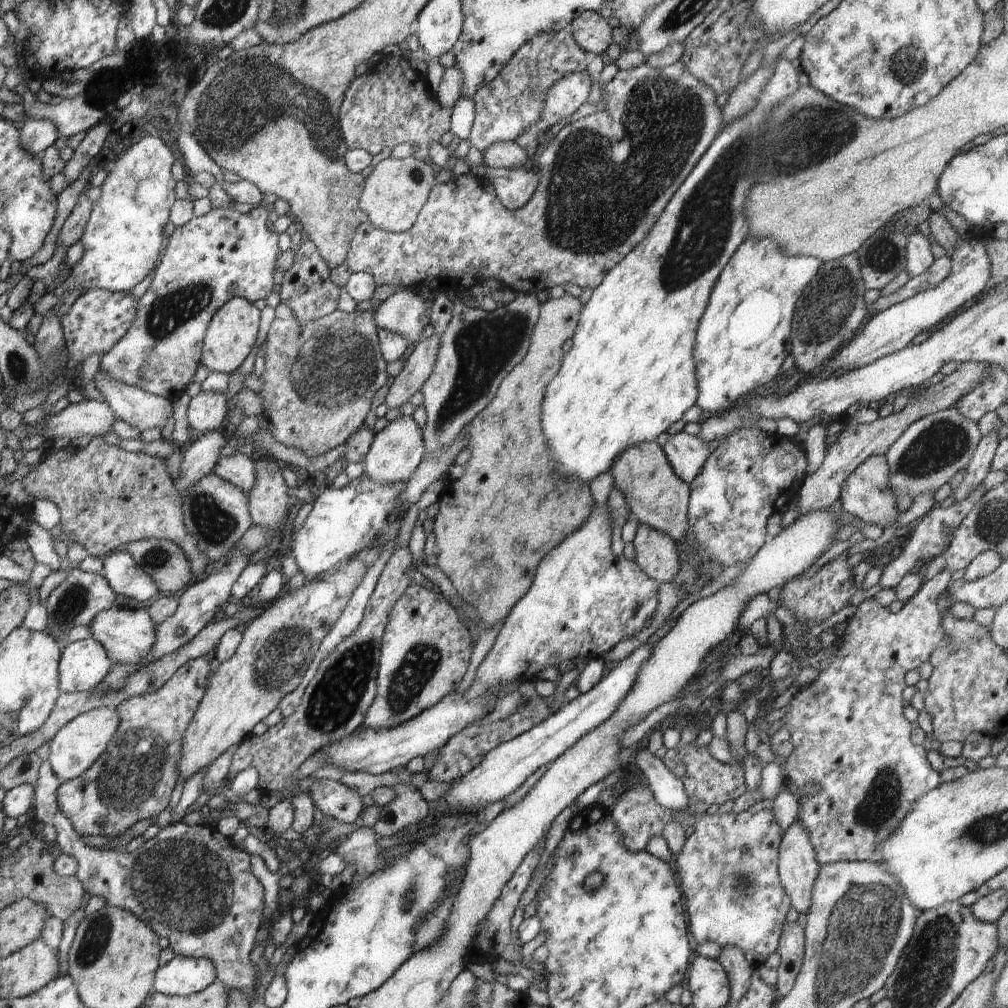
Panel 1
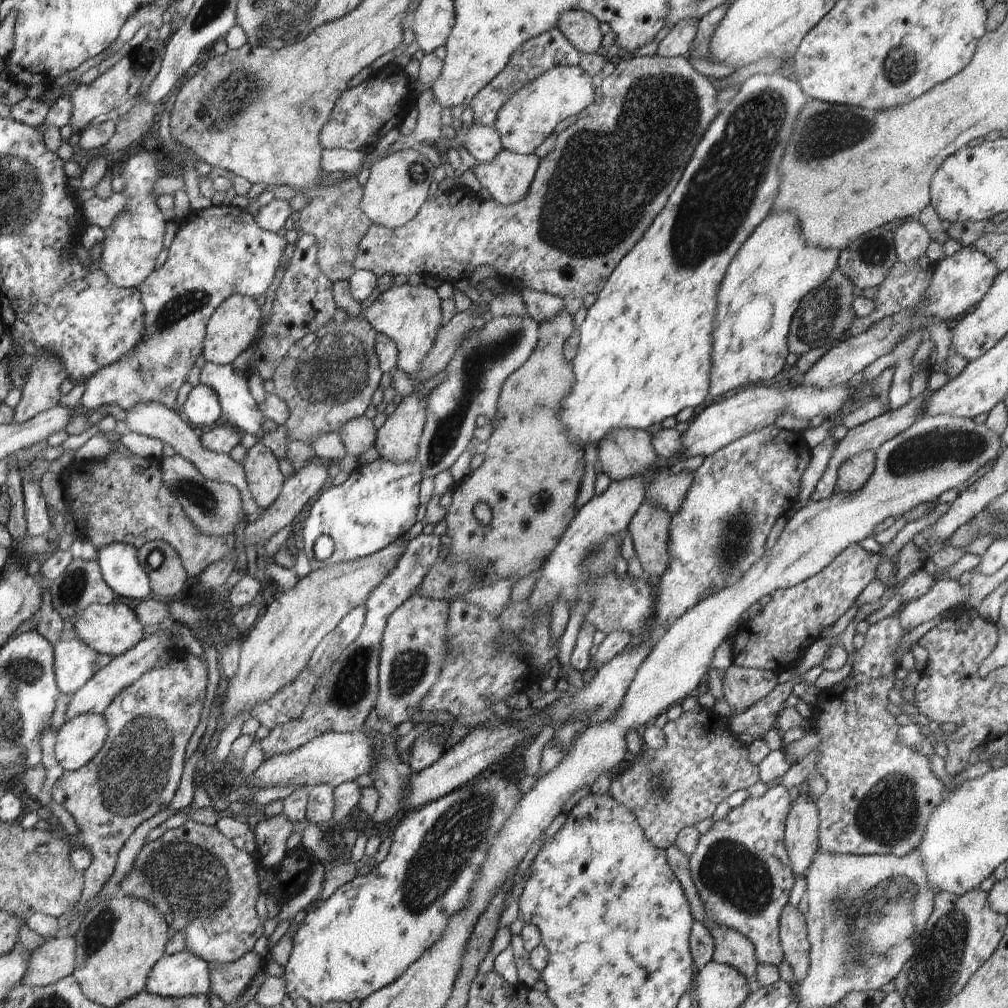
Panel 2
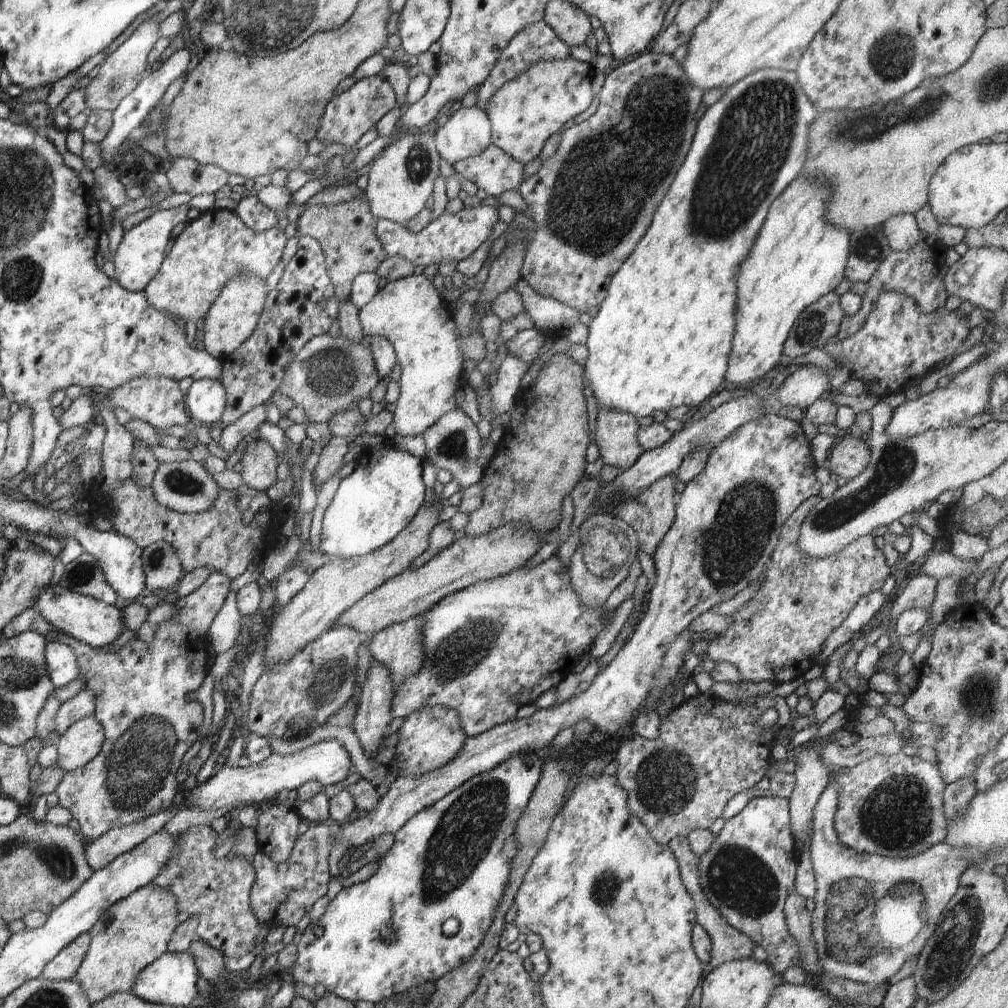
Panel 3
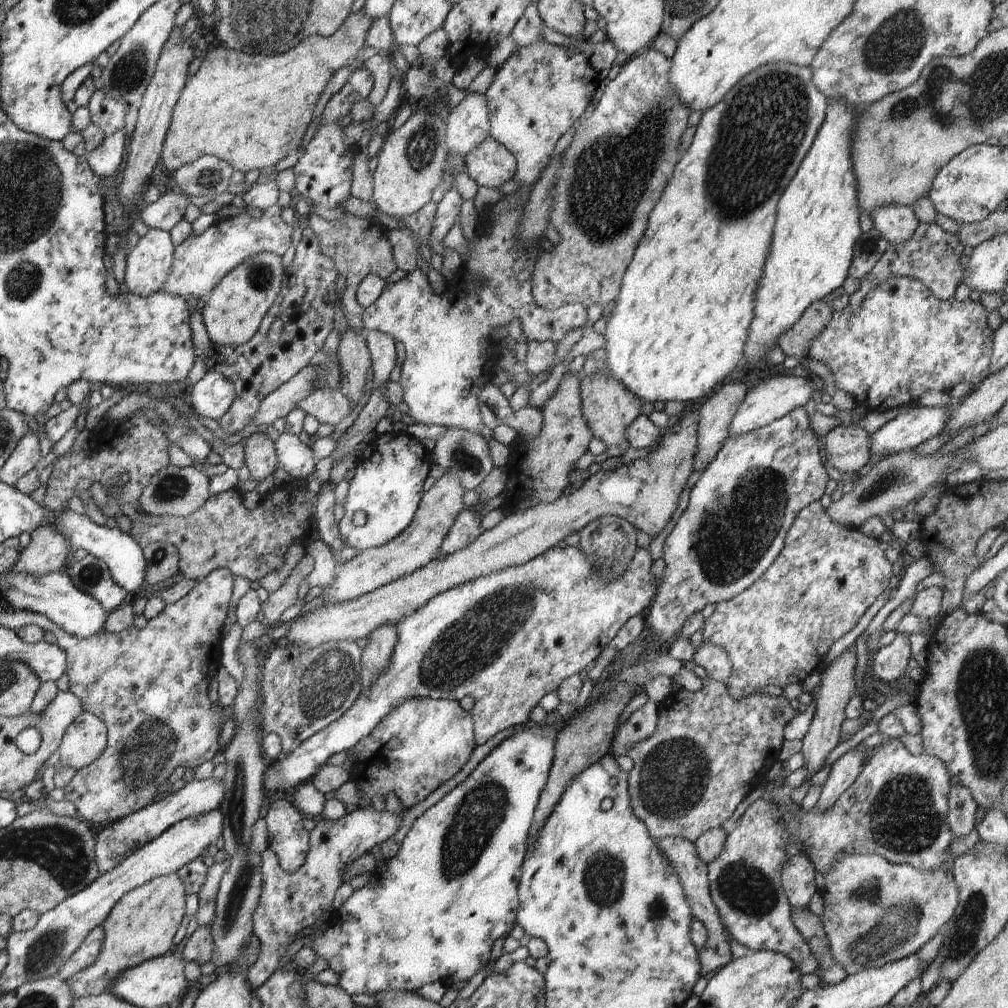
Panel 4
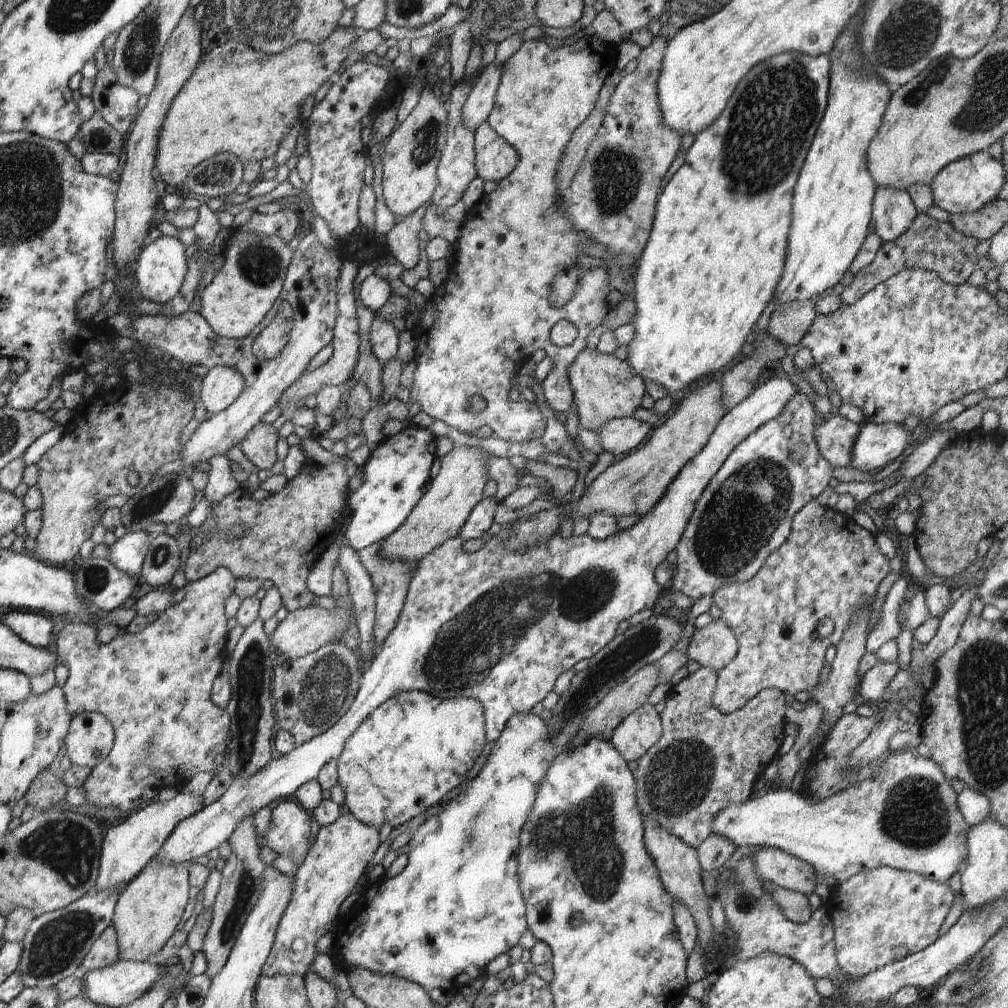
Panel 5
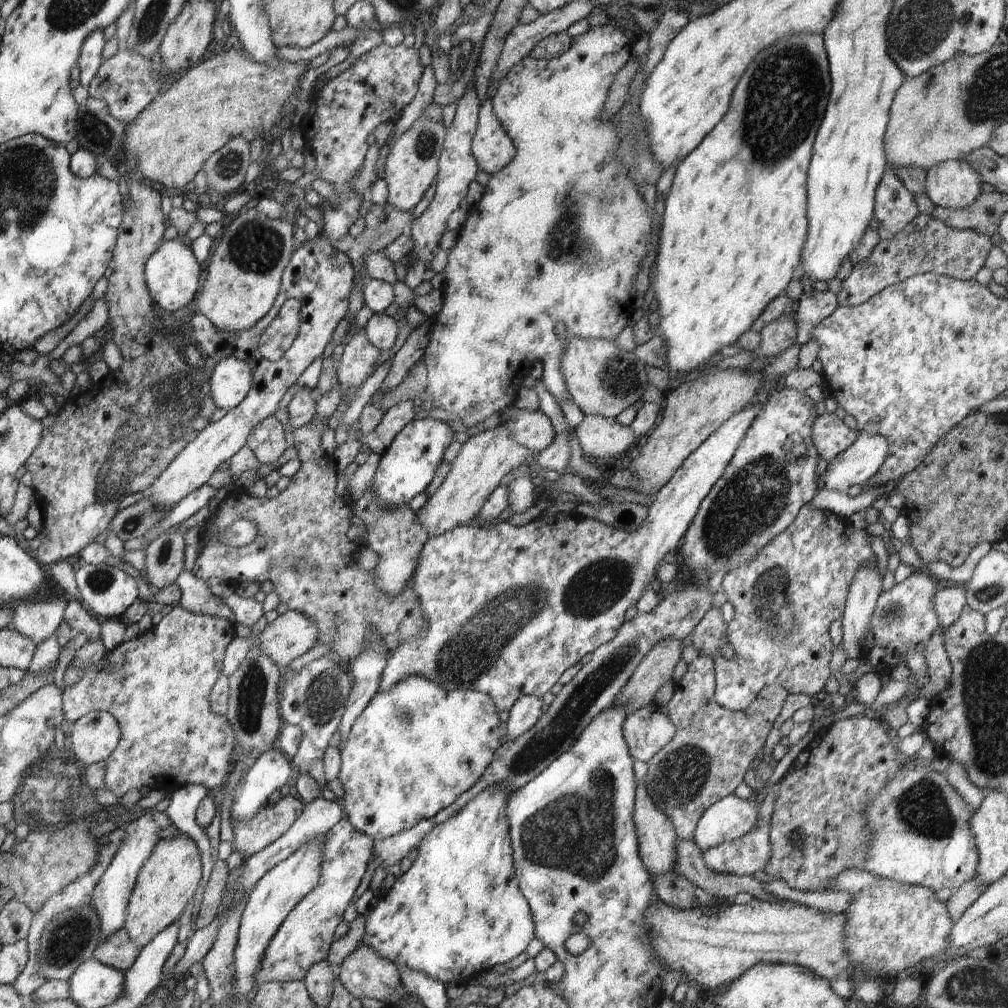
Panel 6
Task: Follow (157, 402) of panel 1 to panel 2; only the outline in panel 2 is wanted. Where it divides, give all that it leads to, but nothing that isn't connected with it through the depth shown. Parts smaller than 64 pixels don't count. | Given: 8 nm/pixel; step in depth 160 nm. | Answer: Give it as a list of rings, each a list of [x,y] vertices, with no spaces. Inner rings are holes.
[[[155,402],[138,403],[130,411],[127,411],[125,422],[128,431],[139,435],[148,435],[172,446],[176,454],[189,460],[207,479],[235,486],[240,491],[242,502],[246,504],[244,512],[248,514],[248,520],[256,520],[256,518],[263,516],[265,510],[261,509],[256,504],[256,501],[252,502],[252,495],[247,487],[243,466],[236,463],[229,454],[215,453],[205,447],[198,435],[194,433],[194,427],[189,424],[181,413]]]

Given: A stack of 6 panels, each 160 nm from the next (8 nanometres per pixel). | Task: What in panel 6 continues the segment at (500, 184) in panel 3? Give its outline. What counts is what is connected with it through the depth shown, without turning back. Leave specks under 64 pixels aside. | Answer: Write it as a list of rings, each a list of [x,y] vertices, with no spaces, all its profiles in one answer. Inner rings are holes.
[[[490,99],[481,104],[471,150],[478,169],[492,175],[504,170],[516,158],[514,144],[498,122]]]

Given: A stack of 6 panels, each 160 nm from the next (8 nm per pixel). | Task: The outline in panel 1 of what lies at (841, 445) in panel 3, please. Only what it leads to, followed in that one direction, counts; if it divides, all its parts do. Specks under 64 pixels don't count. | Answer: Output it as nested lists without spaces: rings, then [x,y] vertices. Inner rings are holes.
[[[873,456],[867,458],[862,464],[856,467],[846,480],[842,483],[839,499],[843,507],[850,515],[858,516],[868,524],[876,524],[884,529],[893,525],[899,517],[895,496],[888,488],[889,468],[884,456]]]

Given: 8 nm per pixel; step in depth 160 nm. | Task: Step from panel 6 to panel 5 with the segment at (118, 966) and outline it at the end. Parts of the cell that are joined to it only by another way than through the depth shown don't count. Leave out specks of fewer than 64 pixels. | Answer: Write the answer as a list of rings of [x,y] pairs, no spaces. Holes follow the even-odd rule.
[[[111,925],[104,930],[98,941],[94,942],[90,953],[84,958],[82,965],[78,968],[78,972],[74,976],[80,978],[87,971],[102,969],[114,965],[119,961],[117,933]]]

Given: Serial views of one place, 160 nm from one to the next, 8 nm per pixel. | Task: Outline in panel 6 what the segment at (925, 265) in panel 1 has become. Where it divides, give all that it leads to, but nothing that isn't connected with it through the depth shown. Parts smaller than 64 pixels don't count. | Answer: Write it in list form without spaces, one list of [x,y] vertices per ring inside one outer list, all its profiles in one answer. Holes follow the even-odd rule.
[[[888,168],[876,188],[874,217],[880,226],[880,239],[890,239],[900,234],[918,216],[915,196]]]

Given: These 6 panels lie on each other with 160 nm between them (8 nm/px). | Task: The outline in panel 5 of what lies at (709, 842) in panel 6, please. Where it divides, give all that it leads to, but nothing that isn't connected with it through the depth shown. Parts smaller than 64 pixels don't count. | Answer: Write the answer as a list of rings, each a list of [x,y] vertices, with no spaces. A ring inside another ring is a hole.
[[[889,751],[876,775],[818,803],[798,791],[778,788],[766,796],[727,805],[711,823],[712,833],[728,838],[736,848],[778,848],[809,863],[815,873],[834,878],[838,884],[881,867],[909,871],[930,881],[948,884],[967,860],[968,828],[958,809],[957,794],[941,767],[930,758],[910,751]]]

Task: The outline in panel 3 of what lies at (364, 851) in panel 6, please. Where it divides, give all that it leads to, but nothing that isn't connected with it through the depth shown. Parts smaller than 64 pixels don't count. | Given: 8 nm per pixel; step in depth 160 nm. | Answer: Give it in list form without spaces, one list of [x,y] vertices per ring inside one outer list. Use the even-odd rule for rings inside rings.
[[[767,414],[739,426],[711,451],[705,469],[685,487],[676,504],[676,518],[670,530],[651,555],[655,564],[655,585],[647,594],[644,610],[636,623],[633,633],[614,660],[598,673],[592,682],[584,685],[578,696],[572,697],[562,705],[550,709],[539,709],[529,718],[514,719],[502,723],[475,737],[467,737],[458,754],[442,768],[419,777],[396,777],[378,804],[353,822],[336,823],[328,821],[308,827],[298,837],[290,858],[283,863],[275,863],[266,854],[258,852],[251,863],[255,870],[255,881],[249,899],[252,914],[257,918],[259,928],[274,926],[287,928],[296,926],[304,914],[312,910],[318,898],[328,892],[328,856],[336,842],[353,848],[362,846],[368,840],[376,840],[382,834],[396,834],[408,819],[438,799],[444,798],[451,790],[462,786],[477,774],[492,770],[504,762],[511,754],[534,753],[546,746],[564,727],[572,727],[579,720],[588,718],[594,728],[605,732],[609,738],[618,739],[631,736],[633,718],[642,710],[645,699],[661,667],[664,655],[675,638],[688,629],[690,623],[703,612],[711,611],[720,602],[734,598],[750,582],[759,579],[778,544],[780,531],[787,518],[809,498],[820,492],[821,484],[815,475],[815,460],[812,456],[811,441],[802,431],[801,423],[775,414]]]

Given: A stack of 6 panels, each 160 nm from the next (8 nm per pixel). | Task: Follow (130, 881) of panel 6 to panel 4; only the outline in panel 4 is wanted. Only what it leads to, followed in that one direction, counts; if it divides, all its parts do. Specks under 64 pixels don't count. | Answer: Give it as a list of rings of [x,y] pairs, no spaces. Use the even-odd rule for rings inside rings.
[[[214,778],[205,781],[193,780],[186,783],[179,791],[173,792],[166,797],[159,797],[144,808],[117,820],[108,828],[104,828],[95,840],[95,859],[99,871],[101,873],[110,872],[127,856],[152,842],[173,824],[218,809],[223,800],[223,780],[217,781]]]

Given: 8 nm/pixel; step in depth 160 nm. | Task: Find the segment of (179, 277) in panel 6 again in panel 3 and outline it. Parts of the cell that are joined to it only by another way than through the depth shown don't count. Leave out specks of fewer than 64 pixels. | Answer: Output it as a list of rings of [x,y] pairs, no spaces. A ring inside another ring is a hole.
[[[184,205],[174,208],[161,207],[159,211],[123,234],[113,261],[116,269],[116,280],[122,285],[122,288],[127,291],[143,291],[148,286],[164,262],[166,246],[170,242],[172,228],[180,222],[188,221],[190,216],[191,213]]]

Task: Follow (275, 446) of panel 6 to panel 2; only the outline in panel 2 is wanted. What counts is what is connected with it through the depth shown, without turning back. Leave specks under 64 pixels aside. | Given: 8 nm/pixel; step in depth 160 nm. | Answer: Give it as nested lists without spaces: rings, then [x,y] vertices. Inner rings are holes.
[[[256,442],[247,450],[241,463],[248,490],[256,504],[264,510],[279,497],[286,479],[280,473],[279,460],[275,456],[262,442]]]

